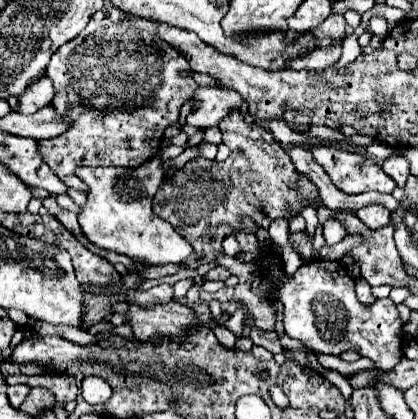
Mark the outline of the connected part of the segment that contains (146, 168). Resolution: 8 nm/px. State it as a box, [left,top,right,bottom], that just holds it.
[78,156,190,266]

